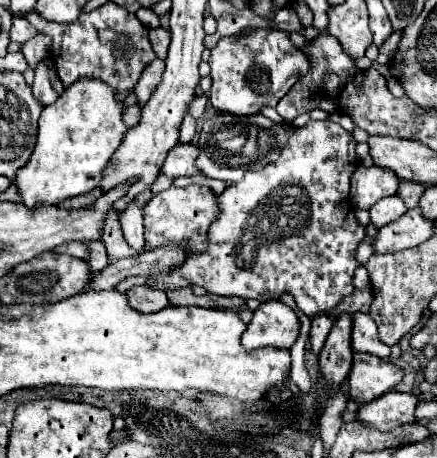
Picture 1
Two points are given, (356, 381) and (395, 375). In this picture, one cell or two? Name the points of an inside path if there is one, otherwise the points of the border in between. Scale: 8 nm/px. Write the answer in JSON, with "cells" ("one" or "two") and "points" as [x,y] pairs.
{"cells":"one","points":[[375,373]]}

